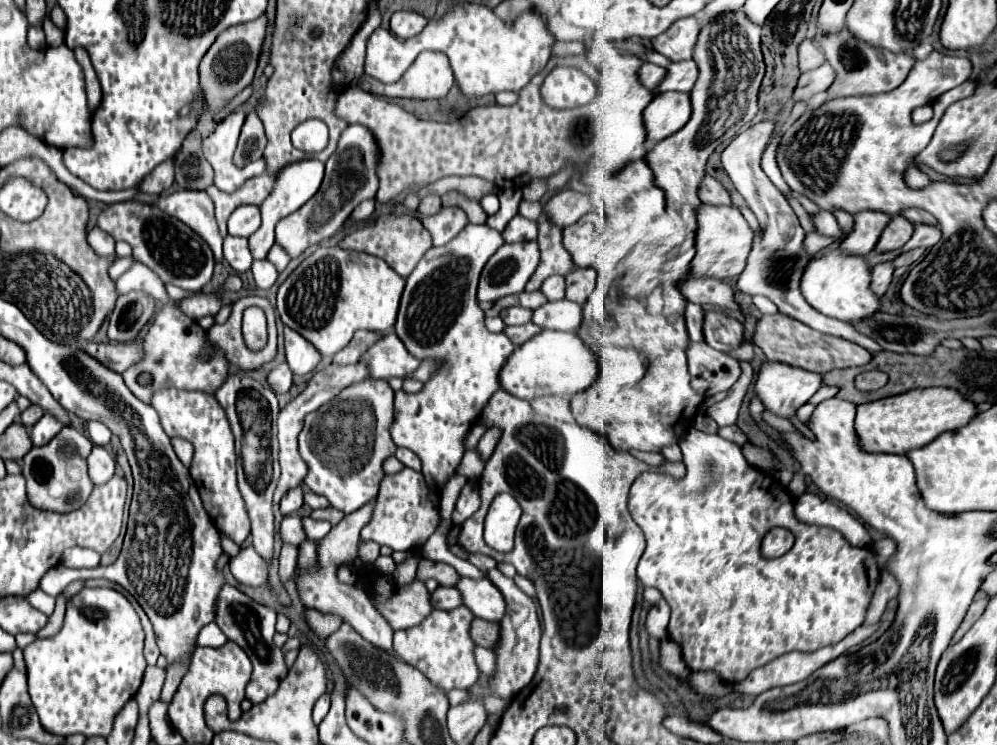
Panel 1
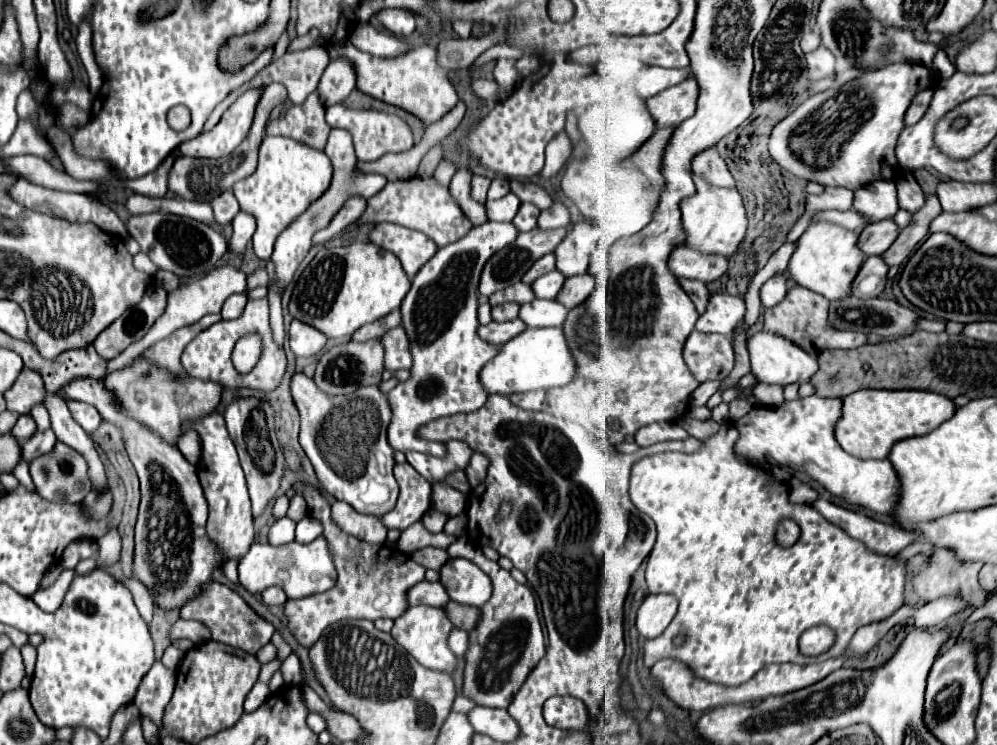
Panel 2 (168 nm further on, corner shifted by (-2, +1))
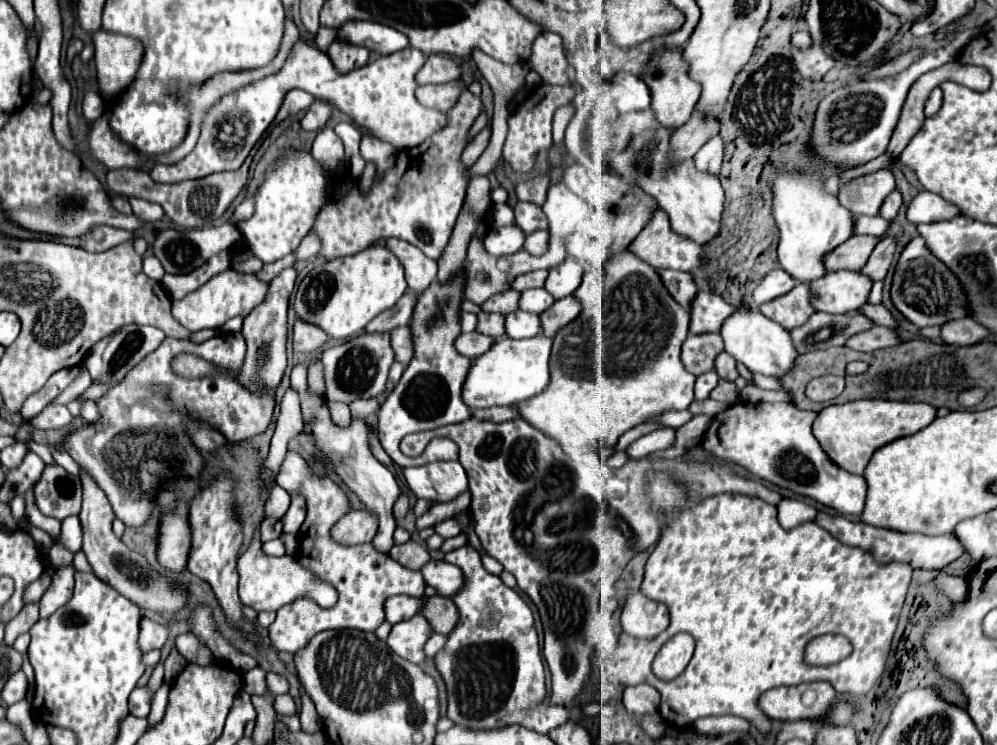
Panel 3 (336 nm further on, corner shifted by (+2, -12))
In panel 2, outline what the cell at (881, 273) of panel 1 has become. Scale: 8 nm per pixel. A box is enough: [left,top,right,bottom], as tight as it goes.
[851,256,889,298]

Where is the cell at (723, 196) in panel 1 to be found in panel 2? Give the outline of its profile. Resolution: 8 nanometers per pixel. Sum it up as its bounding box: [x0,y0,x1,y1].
[691,148,735,188]

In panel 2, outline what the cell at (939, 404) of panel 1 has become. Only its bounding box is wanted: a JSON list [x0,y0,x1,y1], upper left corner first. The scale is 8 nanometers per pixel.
[835,390,955,458]

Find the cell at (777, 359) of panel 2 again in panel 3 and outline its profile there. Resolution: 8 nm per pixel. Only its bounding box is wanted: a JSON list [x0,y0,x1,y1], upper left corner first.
[721,307,799,379]

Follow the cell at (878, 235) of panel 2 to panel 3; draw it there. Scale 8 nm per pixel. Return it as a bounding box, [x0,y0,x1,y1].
[825,235,879,271]

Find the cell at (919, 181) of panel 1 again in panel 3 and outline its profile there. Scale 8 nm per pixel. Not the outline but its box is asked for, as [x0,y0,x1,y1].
[863,237,897,281]

